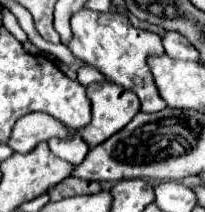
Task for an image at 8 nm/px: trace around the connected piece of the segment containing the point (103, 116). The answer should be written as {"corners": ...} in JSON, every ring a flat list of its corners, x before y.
{"corners":[[114,82,90,84,86,90,92,102,92,124,82,128,80,136,92,148,120,132,140,112,140,102,132,90]]}

